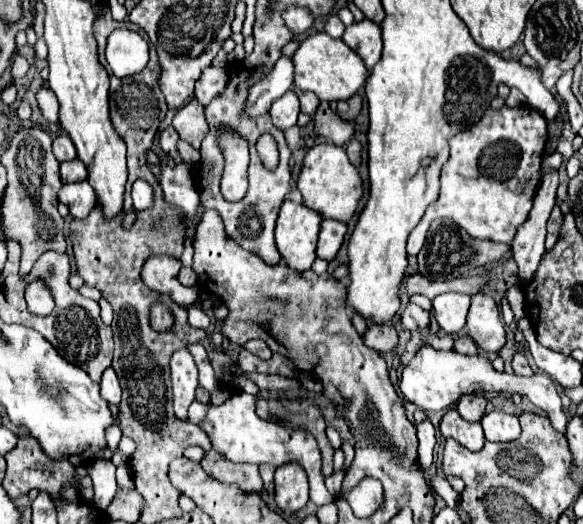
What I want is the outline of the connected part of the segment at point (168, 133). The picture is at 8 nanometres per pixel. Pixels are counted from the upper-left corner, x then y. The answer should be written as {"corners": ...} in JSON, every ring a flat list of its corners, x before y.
{"corners":[[172,125,168,126,159,137,159,144,165,154,169,154,175,163,183,162,182,158,177,152,177,142,179,135]]}

